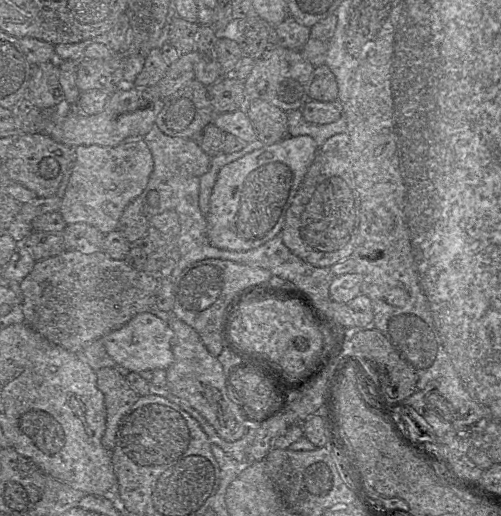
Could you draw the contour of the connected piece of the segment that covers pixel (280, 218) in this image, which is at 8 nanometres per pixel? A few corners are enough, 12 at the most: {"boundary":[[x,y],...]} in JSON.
{"boundary":[[286,137],[223,166],[210,243],[280,234],[317,144]]}

